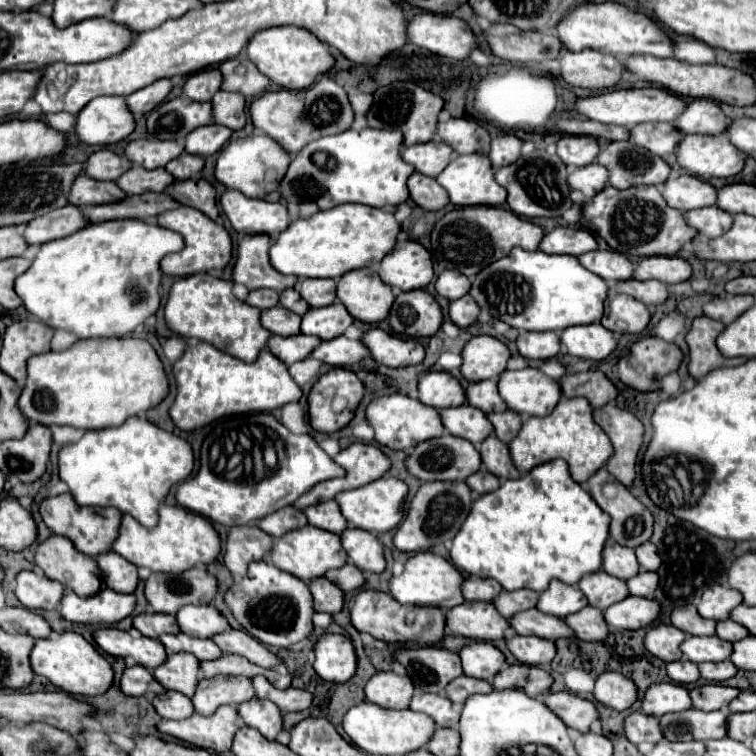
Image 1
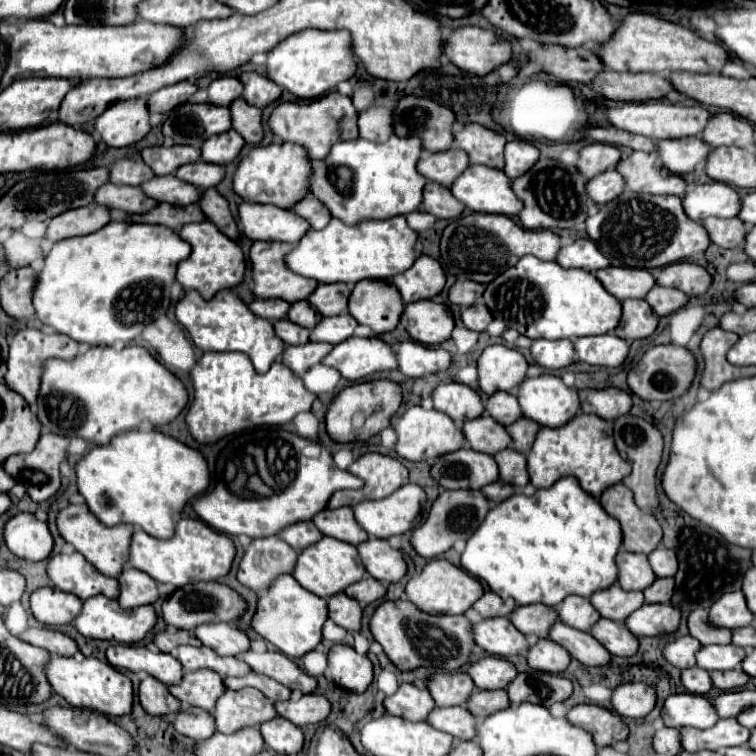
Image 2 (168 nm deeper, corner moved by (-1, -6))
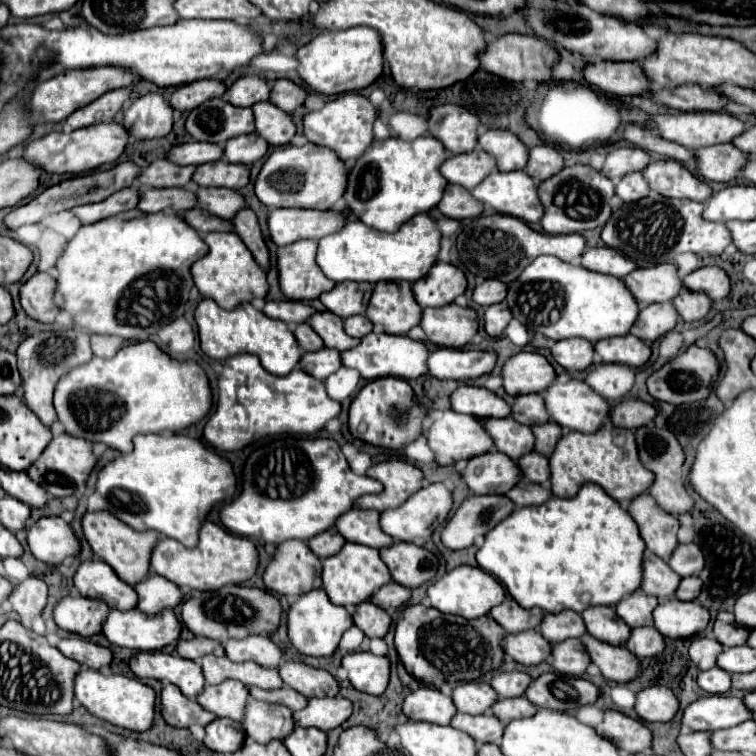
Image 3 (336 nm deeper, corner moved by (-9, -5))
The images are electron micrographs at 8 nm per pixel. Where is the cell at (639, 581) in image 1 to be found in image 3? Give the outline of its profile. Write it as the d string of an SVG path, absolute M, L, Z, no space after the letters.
M689 576L689 578L681 580L679 590L677 590L675 596L679 600L695 600L697 594L701 594L701 588L703 588L703 580L697 578L697 576Z

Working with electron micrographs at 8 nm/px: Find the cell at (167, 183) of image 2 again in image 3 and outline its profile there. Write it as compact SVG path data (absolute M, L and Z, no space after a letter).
M195 188L197 198L199 198L199 208L225 218L225 220L233 220L235 214L239 210L243 210L245 198L237 192L237 190L229 190L229 188Z

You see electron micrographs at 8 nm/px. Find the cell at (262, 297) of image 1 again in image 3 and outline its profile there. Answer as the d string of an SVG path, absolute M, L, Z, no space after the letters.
M279 300L279 302L267 302L263 312L275 320L283 320L287 324L303 324L309 322L309 318L317 312L309 304L295 302L295 300Z

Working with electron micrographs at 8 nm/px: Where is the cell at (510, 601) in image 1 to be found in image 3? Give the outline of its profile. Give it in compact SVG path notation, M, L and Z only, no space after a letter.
M563 610L559 614L547 614L547 618L543 620L543 626L539 626L539 632L551 644L559 644L567 638L581 638L587 630L585 630L585 622L581 614Z

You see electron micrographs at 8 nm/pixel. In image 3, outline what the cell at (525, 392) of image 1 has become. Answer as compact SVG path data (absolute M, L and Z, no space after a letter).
M571 380L567 384L551 384L543 392L549 416L559 426L593 434L609 418L609 404L591 386L581 380Z

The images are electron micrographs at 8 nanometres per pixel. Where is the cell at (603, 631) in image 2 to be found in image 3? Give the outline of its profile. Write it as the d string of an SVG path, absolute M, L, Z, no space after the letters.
M635 628L631 630L631 638L627 640L625 648L637 658L651 658L665 650L665 638L657 628Z

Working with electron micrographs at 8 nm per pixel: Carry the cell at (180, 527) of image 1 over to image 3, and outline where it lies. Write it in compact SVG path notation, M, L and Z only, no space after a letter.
M203 522L199 532L199 546L185 548L173 538L161 538L151 554L151 568L155 574L175 582L179 588L191 588L203 592L219 590L227 584L241 584L255 576L259 568L259 552L249 538L235 536L219 524Z

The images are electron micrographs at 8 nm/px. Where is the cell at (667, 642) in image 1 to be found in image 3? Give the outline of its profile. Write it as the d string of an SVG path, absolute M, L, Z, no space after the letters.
M697 636L689 646L689 658L697 664L699 670L711 670L717 666L717 656L721 654L723 644L715 642L715 638Z

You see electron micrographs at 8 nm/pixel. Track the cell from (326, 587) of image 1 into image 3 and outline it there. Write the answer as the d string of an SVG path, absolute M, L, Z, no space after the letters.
M373 602L359 604L353 612L353 622L369 638L383 638L391 628L391 616Z

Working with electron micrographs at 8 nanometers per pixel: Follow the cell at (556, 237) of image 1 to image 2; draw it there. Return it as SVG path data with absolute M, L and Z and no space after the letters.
M577 239L571 245L561 247L555 261L561 267L579 267L587 271L595 271L599 267L609 265L609 259L599 253L599 249L591 239Z

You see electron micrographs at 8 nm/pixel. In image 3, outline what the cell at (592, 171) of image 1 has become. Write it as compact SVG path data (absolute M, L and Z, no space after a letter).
M635 172L621 178L621 182L615 186L615 192L623 202L635 202L649 196L649 184L639 172Z

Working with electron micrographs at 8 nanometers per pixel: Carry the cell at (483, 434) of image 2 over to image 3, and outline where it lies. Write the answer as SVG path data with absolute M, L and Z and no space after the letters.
M489 418L485 428L495 440L495 448L513 460L519 460L523 454L529 454L535 448L535 436L531 428L515 422L513 418Z

